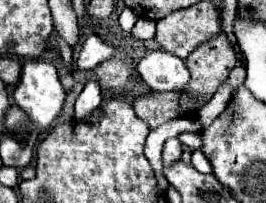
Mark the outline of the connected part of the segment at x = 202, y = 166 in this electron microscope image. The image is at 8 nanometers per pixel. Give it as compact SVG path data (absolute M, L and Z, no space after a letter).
M193 150L193 160L191 160L191 164L193 164L199 172L205 172L205 174L211 172L211 162L205 158L205 154L203 154L201 150Z

